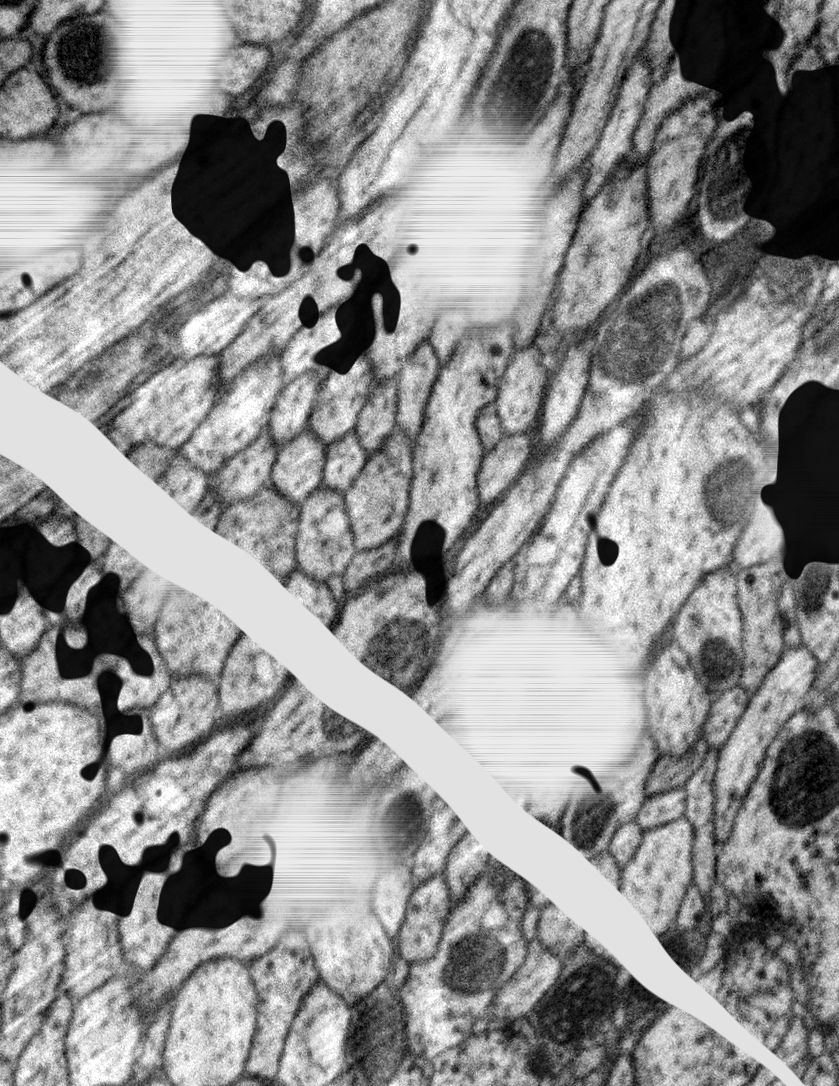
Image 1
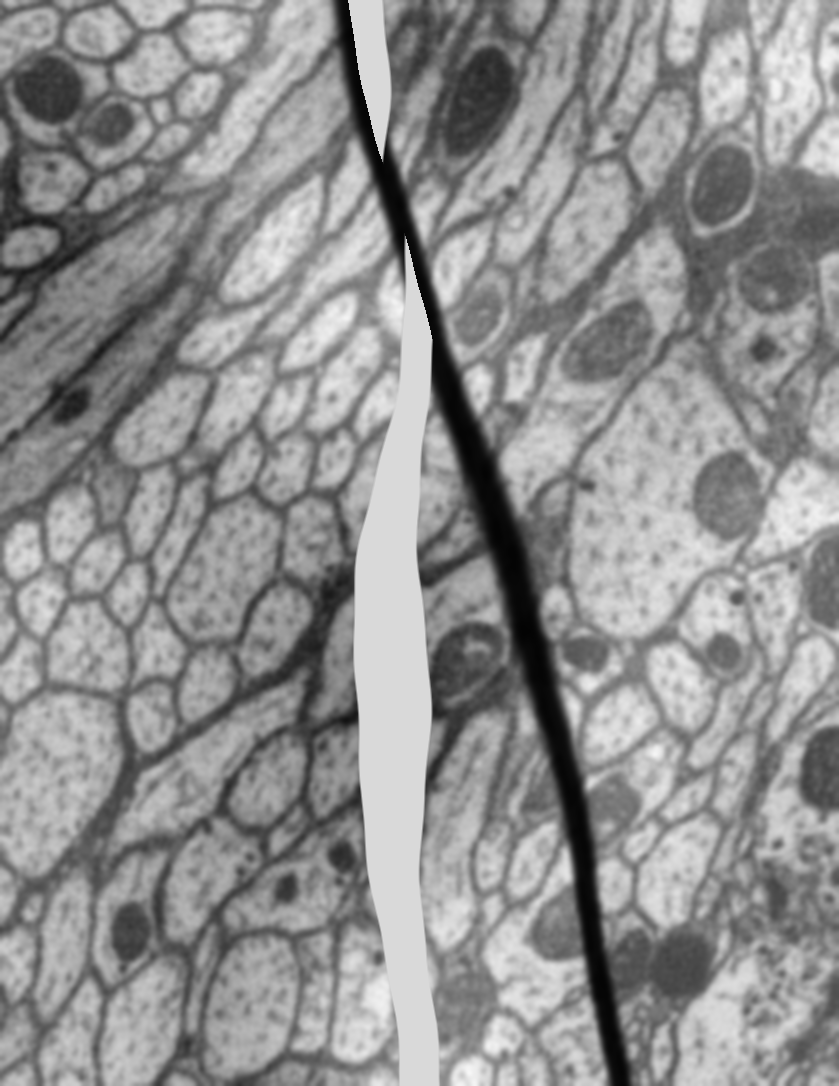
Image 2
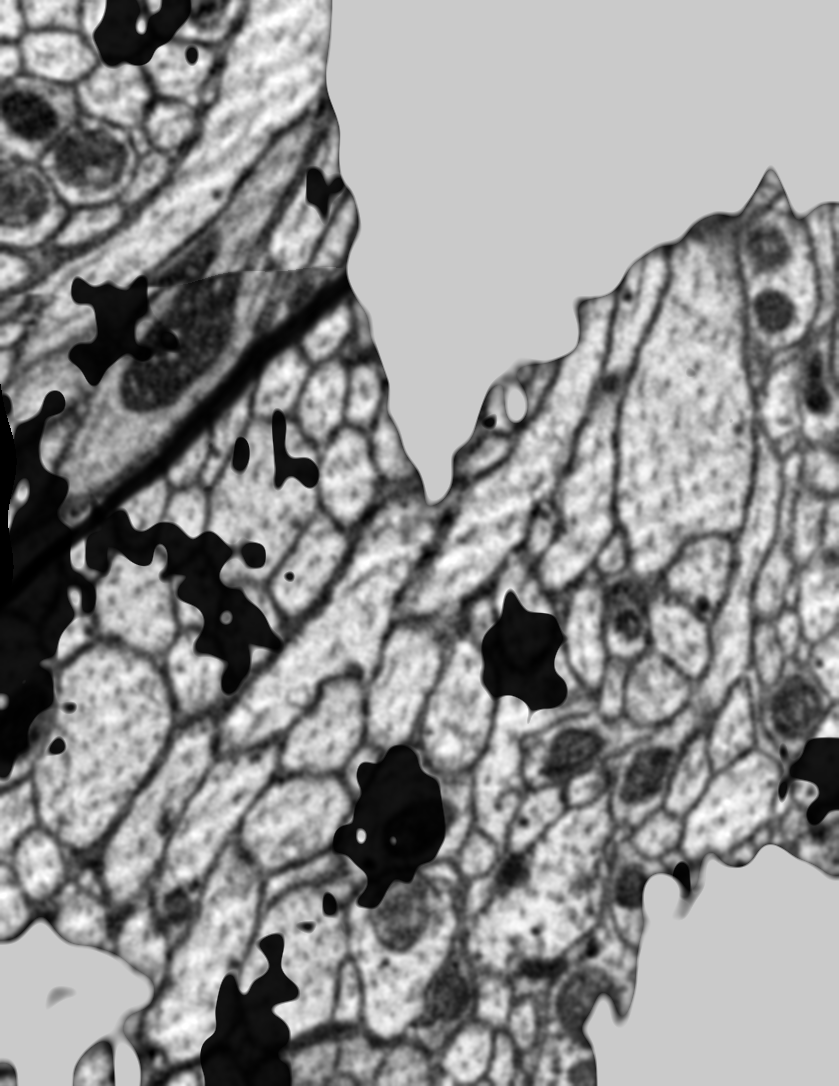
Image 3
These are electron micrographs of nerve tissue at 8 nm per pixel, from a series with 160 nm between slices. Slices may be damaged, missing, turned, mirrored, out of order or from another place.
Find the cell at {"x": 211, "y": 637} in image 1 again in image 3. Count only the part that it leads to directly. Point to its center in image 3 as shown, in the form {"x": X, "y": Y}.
{"x": 269, "y": 490}

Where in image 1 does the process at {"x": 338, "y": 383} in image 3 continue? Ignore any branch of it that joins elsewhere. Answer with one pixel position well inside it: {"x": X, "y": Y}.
{"x": 299, "y": 471}

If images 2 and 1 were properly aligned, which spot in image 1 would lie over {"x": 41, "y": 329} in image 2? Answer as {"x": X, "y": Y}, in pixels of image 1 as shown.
{"x": 79, "y": 286}

